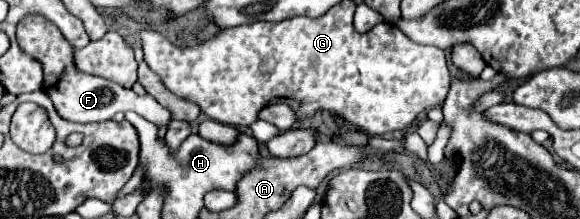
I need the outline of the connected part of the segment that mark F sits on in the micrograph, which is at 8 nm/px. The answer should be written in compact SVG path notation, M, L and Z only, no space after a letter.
M26 16L20 22L16 34L18 34L20 48L42 64L44 92L48 92L50 100L54 102L58 114L64 120L68 120L68 122L106 122L106 120L112 120L116 112L132 110L140 116L144 116L146 120L154 122L156 126L170 122L170 112L164 106L160 106L152 96L148 96L148 94L138 96L134 90L114 84L110 80L90 76L90 74L80 74L72 62L72 48L68 46L64 36L56 30L56 26L52 26L50 22L44 22L38 16Z

